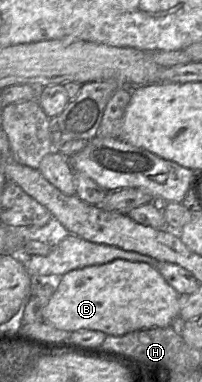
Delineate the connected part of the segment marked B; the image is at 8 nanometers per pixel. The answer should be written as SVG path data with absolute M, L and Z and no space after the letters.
M116 259L111 262L74 269L56 279L56 288L42 312L42 322L68 332L96 330L110 336L179 323L180 295L159 271L143 262Z

